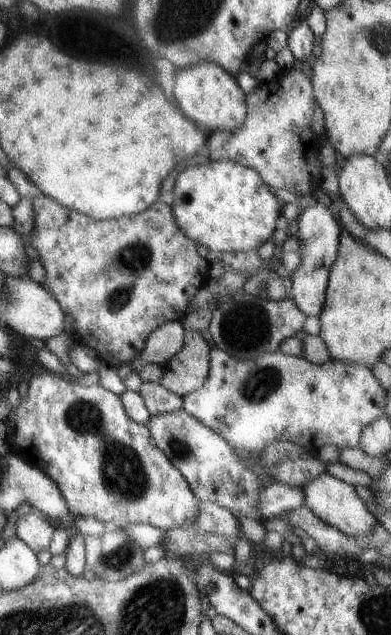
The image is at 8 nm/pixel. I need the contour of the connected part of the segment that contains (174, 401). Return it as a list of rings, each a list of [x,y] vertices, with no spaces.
[[[143,382],[138,393],[144,398],[143,402],[145,403],[150,416],[174,413],[183,408],[182,398],[161,384]]]

